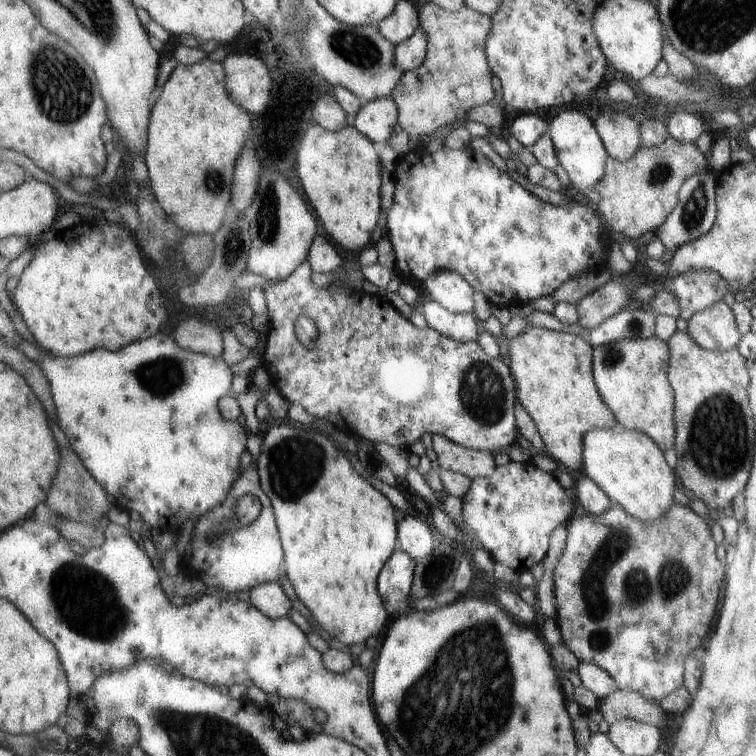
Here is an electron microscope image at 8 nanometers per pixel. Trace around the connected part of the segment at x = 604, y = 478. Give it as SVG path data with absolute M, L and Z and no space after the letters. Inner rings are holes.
M617 424L612 429L591 429L585 433L583 440L583 472L588 475L614 504L620 505L630 516L654 523L660 521L674 504L674 491L676 490L676 474L668 466L658 445L642 431L624 429Z

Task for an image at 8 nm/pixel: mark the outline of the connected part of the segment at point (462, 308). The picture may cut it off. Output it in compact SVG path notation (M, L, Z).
M436 271L424 287L453 313L474 313L476 288L458 271Z

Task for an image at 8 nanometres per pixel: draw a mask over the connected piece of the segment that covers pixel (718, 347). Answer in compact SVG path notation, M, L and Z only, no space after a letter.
M723 300L695 312L687 331L696 344L712 352L736 349L741 339L733 310Z

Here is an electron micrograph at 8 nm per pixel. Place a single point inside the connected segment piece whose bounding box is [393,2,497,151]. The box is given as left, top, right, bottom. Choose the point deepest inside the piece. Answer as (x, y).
(457, 76)

